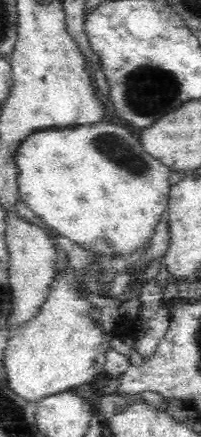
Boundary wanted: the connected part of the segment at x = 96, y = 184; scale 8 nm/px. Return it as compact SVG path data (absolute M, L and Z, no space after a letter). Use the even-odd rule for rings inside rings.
M105 120L93 125L44 129L36 131L26 138L16 156L16 164L19 171L17 179L18 198L26 203L29 209L34 211L38 215L38 218L42 219L44 224L47 224L49 228L53 228L58 236L68 238L68 240L76 242L78 246L82 246L84 250L90 250L96 256L100 256L106 260L128 258L128 256L134 256L134 254L138 254L140 250L144 250L148 246L151 247L158 223L162 220L163 214L166 213L169 205L169 190L171 189L171 185L168 183L168 178L170 171L162 162L151 154L148 154L142 148L142 143L134 138L130 130L119 125L107 123Z

